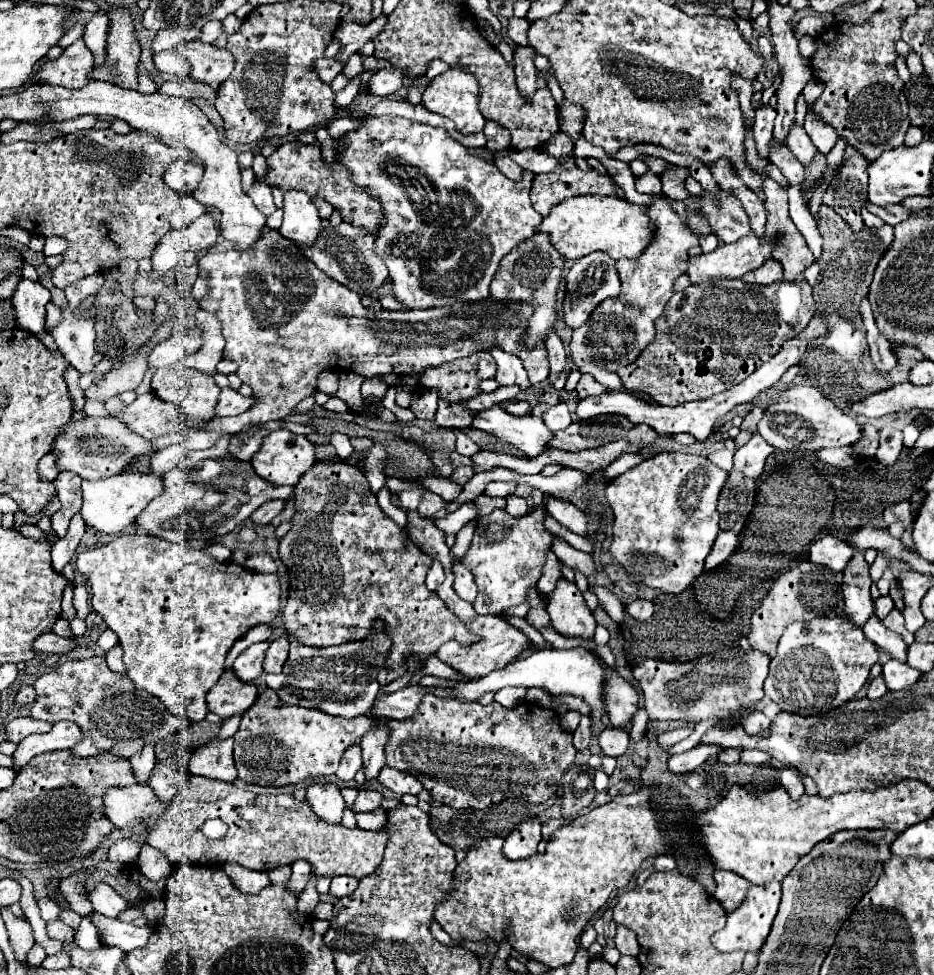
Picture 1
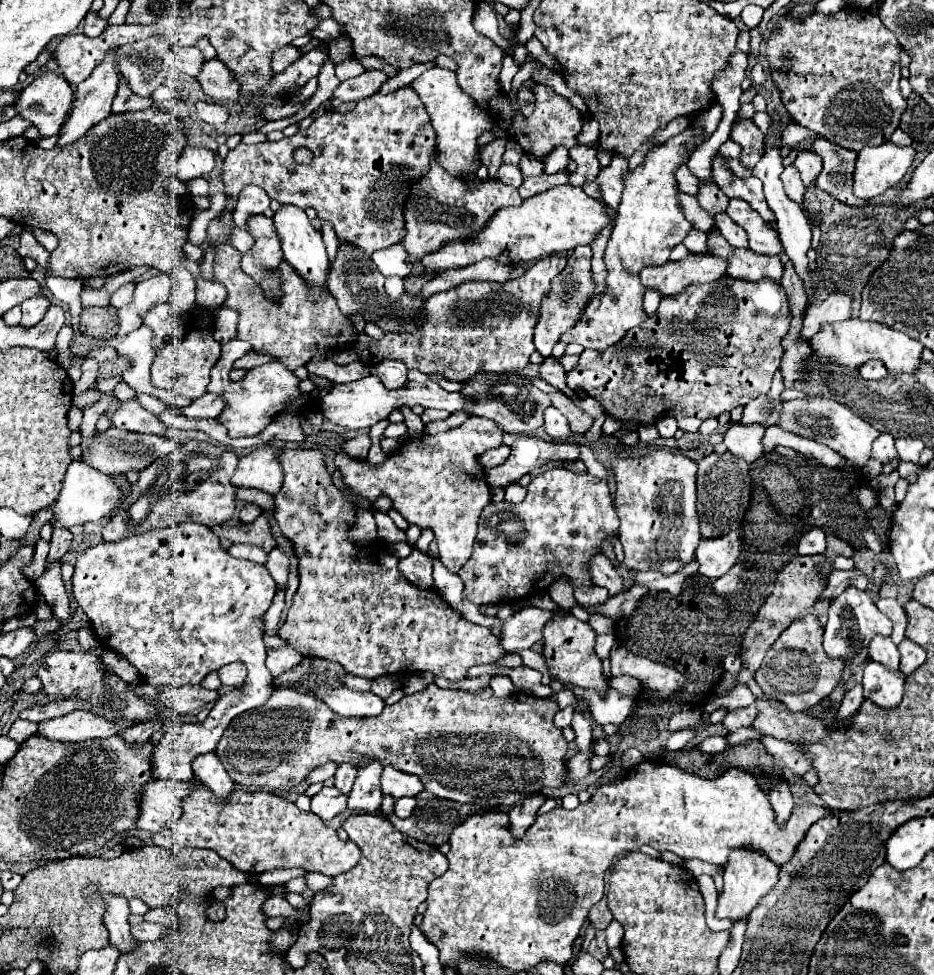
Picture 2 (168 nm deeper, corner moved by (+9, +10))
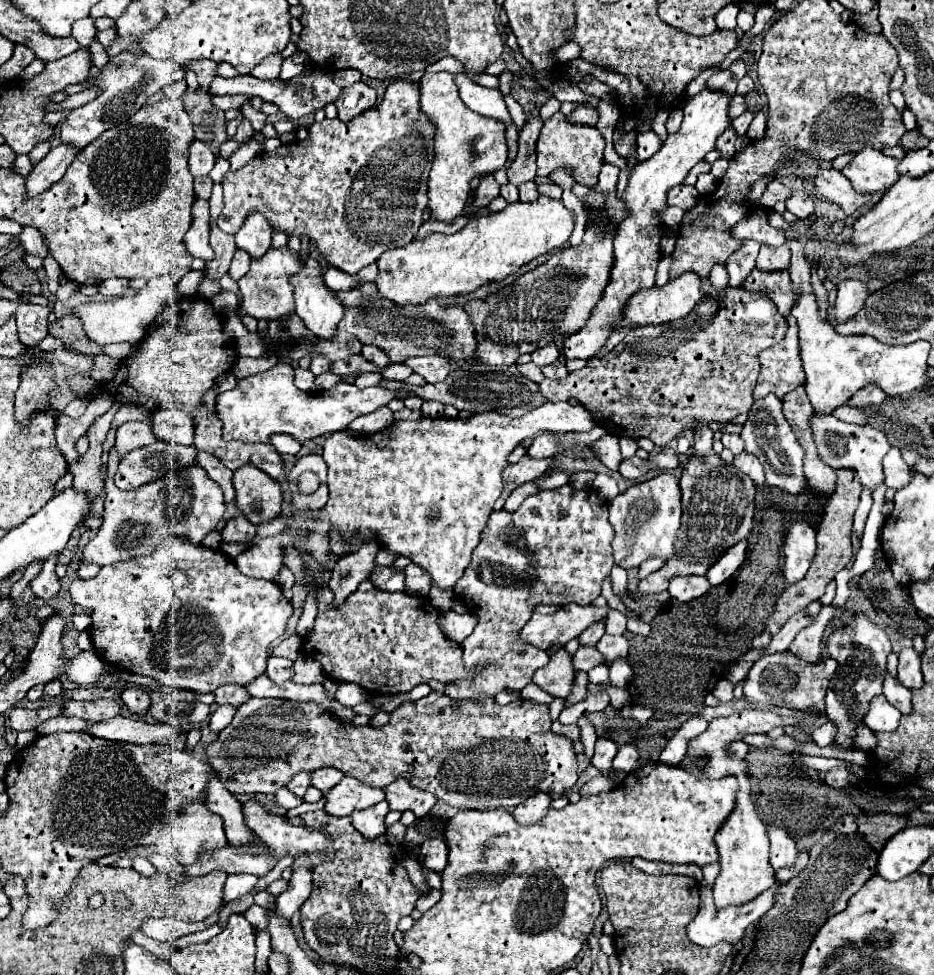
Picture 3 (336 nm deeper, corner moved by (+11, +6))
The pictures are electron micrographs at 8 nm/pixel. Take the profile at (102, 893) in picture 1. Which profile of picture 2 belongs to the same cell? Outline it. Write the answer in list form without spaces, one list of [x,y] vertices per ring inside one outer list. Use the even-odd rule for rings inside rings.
[[[105,896],[107,898],[107,914],[105,914],[105,926],[109,930],[109,944],[113,944],[121,956],[127,956],[135,952],[141,942],[133,938],[129,932],[129,906],[127,898],[117,896]]]

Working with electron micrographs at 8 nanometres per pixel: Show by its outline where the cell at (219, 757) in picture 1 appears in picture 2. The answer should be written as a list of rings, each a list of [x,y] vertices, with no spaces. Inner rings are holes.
[[[215,752],[201,754],[193,760],[193,774],[199,782],[203,782],[219,800],[227,800],[231,790],[235,790],[233,780],[227,776],[223,764],[215,756]]]

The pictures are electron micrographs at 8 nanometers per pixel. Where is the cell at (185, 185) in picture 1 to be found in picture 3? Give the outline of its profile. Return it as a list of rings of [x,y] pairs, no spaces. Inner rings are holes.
[[[195,140],[189,148],[189,170],[193,176],[207,176],[215,164],[215,156],[209,144]]]

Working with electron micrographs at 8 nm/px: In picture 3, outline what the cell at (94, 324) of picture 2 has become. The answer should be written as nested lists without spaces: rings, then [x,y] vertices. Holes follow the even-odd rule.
[[[65,316],[53,324],[49,324],[49,334],[63,340],[69,348],[79,354],[99,354],[103,350],[101,344],[89,340],[83,330],[83,322],[77,316]]]

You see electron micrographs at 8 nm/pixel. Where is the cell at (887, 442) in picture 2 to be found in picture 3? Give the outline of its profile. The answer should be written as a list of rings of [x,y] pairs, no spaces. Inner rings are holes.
[[[891,448],[885,454],[883,474],[885,474],[885,484],[895,490],[899,490],[901,486],[905,486],[905,482],[909,482],[909,466],[903,462],[899,448]]]

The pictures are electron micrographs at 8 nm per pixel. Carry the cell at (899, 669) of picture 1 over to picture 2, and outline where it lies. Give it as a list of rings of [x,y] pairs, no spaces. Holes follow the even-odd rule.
[[[871,660],[865,666],[865,676],[861,684],[867,700],[871,700],[875,706],[883,710],[893,710],[901,702],[905,676],[903,672],[891,672],[879,662]]]

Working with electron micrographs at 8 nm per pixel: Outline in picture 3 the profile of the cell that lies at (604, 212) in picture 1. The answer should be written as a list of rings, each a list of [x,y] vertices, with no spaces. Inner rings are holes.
[[[539,196],[539,200],[529,202],[529,204],[513,202],[501,212],[493,212],[493,214],[471,220],[463,230],[459,230],[451,236],[429,234],[425,240],[411,242],[397,250],[387,250],[377,260],[379,276],[377,276],[375,284],[381,292],[381,296],[389,298],[391,302],[395,302],[399,306],[423,304],[429,298],[437,298],[437,296],[469,294],[487,282],[505,280],[507,276],[515,274],[521,266],[525,266],[527,262],[531,262],[533,258],[541,256],[541,254],[559,252],[567,244],[573,228],[575,228],[575,214],[569,208],[565,208],[565,204],[561,200]]]

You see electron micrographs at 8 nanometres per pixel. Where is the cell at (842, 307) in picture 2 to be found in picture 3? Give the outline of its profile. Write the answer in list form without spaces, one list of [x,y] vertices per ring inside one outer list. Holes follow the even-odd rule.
[[[859,280],[839,282],[837,300],[835,300],[835,308],[833,308],[835,320],[839,324],[851,320],[861,310],[861,306],[865,304],[865,298],[867,298],[867,286],[861,284]]]

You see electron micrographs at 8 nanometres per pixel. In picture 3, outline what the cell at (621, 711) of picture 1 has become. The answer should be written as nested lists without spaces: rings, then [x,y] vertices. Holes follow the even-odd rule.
[[[559,648],[547,666],[543,666],[541,670],[537,670],[533,682],[537,686],[541,686],[545,692],[549,692],[551,696],[561,696],[567,698],[575,686],[575,678],[577,678],[577,670],[573,666],[573,656],[565,650]]]

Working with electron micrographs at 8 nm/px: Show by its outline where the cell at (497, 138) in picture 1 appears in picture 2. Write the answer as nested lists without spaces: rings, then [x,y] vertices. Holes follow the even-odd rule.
[[[499,140],[499,142],[493,142],[481,148],[481,160],[489,170],[489,178],[497,178],[497,170],[501,166],[503,152],[505,152],[505,140]]]

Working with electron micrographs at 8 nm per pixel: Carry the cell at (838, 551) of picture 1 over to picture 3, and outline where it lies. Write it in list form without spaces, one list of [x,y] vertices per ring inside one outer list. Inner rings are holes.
[[[795,522],[789,534],[785,536],[785,546],[783,546],[783,554],[785,554],[783,574],[789,584],[805,576],[811,560],[815,558],[815,552],[817,552],[815,528],[809,526],[807,522]]]

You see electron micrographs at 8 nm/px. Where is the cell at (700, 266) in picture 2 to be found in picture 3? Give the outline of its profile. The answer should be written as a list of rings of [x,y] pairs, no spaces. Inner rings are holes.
[[[685,272],[677,276],[675,280],[669,280],[665,286],[651,286],[641,288],[633,298],[629,298],[629,306],[625,308],[625,326],[645,326],[645,324],[663,324],[677,318],[685,318],[697,304],[697,300],[703,298],[703,280],[693,274]]]

